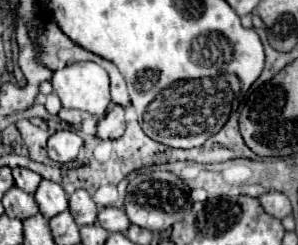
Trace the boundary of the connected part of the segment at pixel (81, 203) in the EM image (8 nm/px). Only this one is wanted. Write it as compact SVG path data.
M77 190L69 196L69 212L79 226L97 222L97 204L87 190Z

